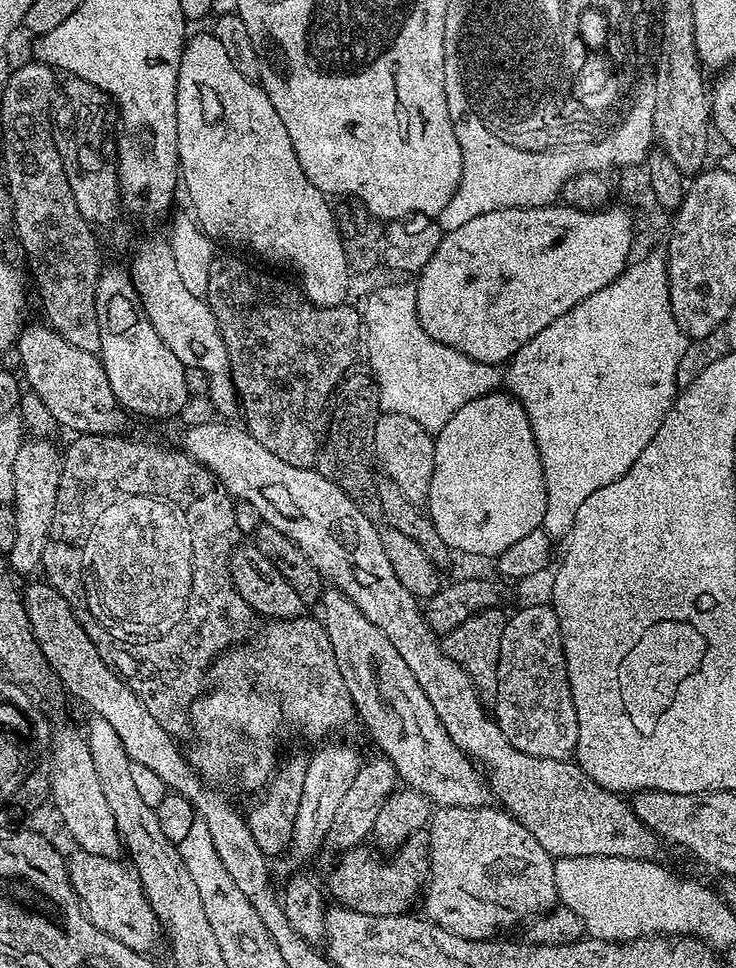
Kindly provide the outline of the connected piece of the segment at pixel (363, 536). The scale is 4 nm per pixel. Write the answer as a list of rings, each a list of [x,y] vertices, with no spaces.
[[[215,420],[194,428],[185,427],[182,451],[191,460],[196,460],[205,469],[213,473],[230,497],[235,501],[244,500],[251,503],[262,518],[263,523],[274,526],[276,530],[286,534],[288,538],[303,550],[311,560],[311,564],[319,570],[337,591],[348,596],[356,606],[369,618],[370,622],[394,642],[394,650],[402,654],[402,662],[410,666],[410,674],[418,678],[418,686],[426,690],[426,698],[430,698],[430,706],[444,726],[446,732],[454,738],[454,742],[469,758],[482,769],[491,795],[498,799],[499,807],[522,822],[534,838],[553,858],[586,858],[601,856],[602,858],[634,858],[635,860],[656,860],[659,857],[662,841],[656,833],[651,832],[637,818],[631,803],[623,795],[606,790],[581,770],[579,764],[572,760],[555,760],[554,758],[534,758],[530,754],[522,754],[510,746],[510,738],[502,734],[502,730],[484,713],[485,701],[480,698],[480,691],[474,686],[470,674],[446,654],[441,637],[423,615],[419,599],[410,594],[394,572],[393,563],[383,549],[381,534],[377,523],[366,516],[350,501],[350,496],[339,489],[328,478],[316,476],[310,468],[291,466],[283,462],[276,454],[266,449],[245,428],[226,420]]]

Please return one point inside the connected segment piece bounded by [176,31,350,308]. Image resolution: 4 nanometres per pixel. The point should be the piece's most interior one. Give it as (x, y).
(242, 176)

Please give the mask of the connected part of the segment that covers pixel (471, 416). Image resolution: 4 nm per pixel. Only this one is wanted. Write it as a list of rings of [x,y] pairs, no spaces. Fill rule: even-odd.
[[[504,390],[491,392],[482,398],[474,398],[474,402],[466,402],[466,406],[462,406],[462,410],[458,410],[458,414],[454,414],[454,418],[450,418],[450,422],[446,422],[446,426],[442,426],[439,432],[435,433],[434,439],[436,442],[434,446],[434,478],[430,478],[430,494],[428,495],[426,512],[431,517],[434,526],[442,534],[442,542],[446,542],[449,549],[456,551],[457,548],[458,551],[465,552],[468,556],[495,558],[502,554],[502,550],[514,546],[514,542],[526,538],[526,534],[530,534],[535,528],[543,525],[548,495],[542,474],[542,458],[538,454],[538,446],[534,438],[534,430],[530,426],[530,418],[519,400],[515,400],[511,394]]]

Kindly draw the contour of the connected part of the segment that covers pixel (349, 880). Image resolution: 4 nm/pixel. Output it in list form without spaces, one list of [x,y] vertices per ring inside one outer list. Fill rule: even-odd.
[[[413,838],[401,848],[395,849],[389,860],[383,860],[379,851],[368,846],[349,848],[332,868],[328,876],[327,891],[333,901],[350,910],[375,916],[402,916],[409,911],[412,903],[417,903],[430,875],[430,860],[427,843]],[[380,855],[380,856],[379,856]],[[332,891],[332,892],[331,892]]]

